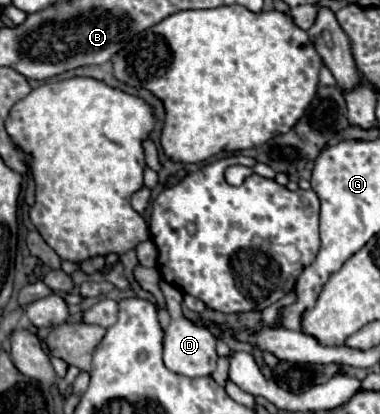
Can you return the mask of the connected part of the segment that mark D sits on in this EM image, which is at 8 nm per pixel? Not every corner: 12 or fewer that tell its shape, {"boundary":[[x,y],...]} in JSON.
{"boundary":[[160,280],[171,323],[165,367],[185,377],[215,371],[215,337],[191,323],[183,293]]}

